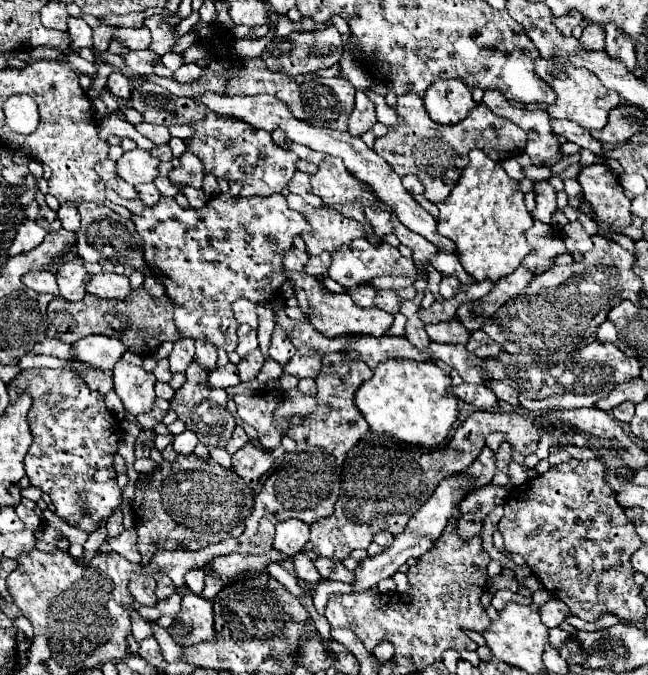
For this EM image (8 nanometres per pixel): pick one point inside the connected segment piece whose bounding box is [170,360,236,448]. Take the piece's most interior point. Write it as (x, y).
(203, 409)

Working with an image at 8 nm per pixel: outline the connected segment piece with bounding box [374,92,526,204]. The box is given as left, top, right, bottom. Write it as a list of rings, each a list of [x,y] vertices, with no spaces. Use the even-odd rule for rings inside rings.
[[[408,92],[404,96],[398,96],[396,114],[398,114],[398,124],[390,128],[386,136],[376,140],[374,150],[394,168],[398,176],[404,176],[408,172],[416,174],[426,186],[424,196],[434,204],[442,202],[456,186],[458,178],[462,176],[462,170],[468,164],[468,152],[472,148],[482,148],[496,162],[514,158],[522,154],[526,148],[526,132],[522,132],[522,128],[518,128],[510,120],[494,116],[490,108],[486,108],[486,104],[474,108],[474,112],[470,112],[470,116],[462,120],[462,124],[442,126],[430,120],[422,98],[418,94]]]

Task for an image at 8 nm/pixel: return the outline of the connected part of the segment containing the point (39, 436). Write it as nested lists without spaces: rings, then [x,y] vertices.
[[[24,370],[8,386],[10,400],[14,400],[20,390],[30,392],[34,400],[26,416],[34,436],[24,460],[26,474],[32,486],[52,498],[56,516],[92,534],[122,504],[122,490],[116,486],[116,472],[112,468],[112,458],[118,452],[120,424],[104,406],[102,394],[90,390],[88,384],[70,370]]]

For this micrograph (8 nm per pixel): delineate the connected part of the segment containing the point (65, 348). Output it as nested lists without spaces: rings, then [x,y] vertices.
[[[46,338],[42,342],[36,342],[34,346],[28,348],[30,354],[50,354],[50,356],[56,356],[56,358],[62,358],[62,360],[68,360],[68,362],[74,362],[74,354],[72,354],[72,344],[66,344],[62,340],[56,340],[56,338]]]

